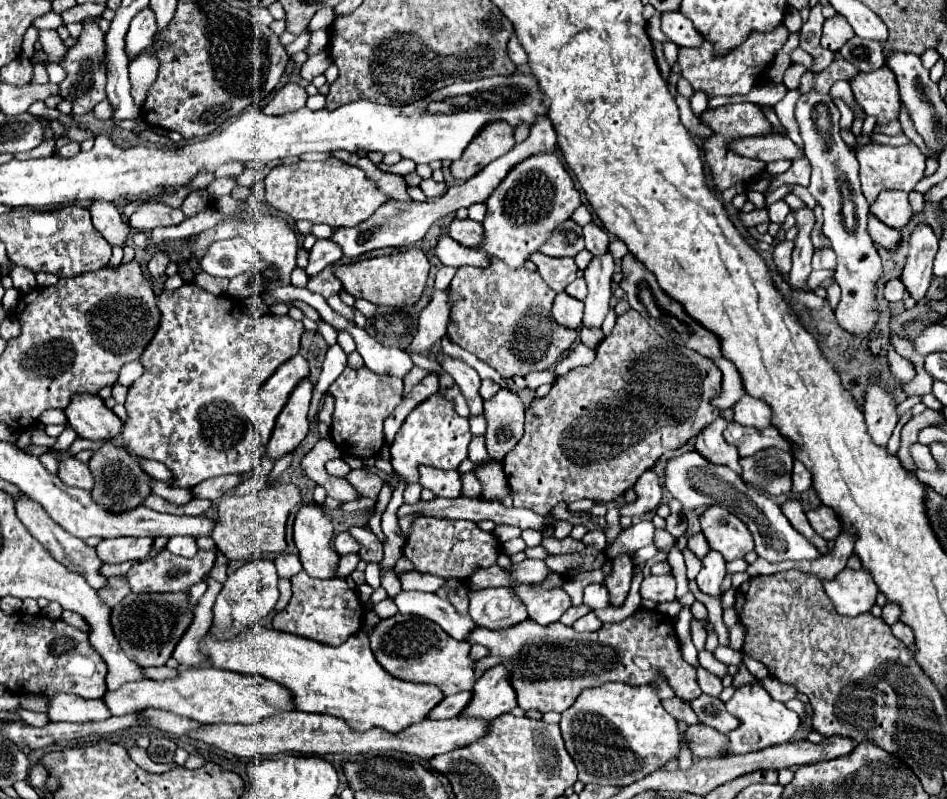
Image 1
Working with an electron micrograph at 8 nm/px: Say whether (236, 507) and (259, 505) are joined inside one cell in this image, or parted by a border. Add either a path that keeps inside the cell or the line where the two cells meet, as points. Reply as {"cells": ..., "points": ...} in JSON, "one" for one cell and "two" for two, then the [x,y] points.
{"cells":"one","points":[[246,511]]}

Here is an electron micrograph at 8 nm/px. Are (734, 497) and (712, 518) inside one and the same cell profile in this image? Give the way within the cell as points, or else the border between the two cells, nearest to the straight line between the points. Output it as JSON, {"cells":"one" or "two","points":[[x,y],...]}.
{"cells":"two","points":[[709,507],[722,505],[727,511],[738,517],[746,525],[748,532],[751,532],[752,540],[755,542],[754,550]]}

